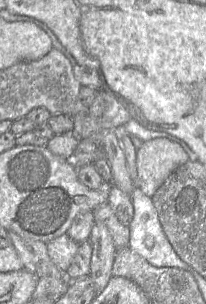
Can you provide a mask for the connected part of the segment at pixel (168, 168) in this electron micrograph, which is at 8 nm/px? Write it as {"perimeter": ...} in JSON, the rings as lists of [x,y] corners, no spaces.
{"perimeter":[[[165,138],[143,142],[137,150],[136,188],[150,198],[178,167],[189,161],[184,149]]]}

